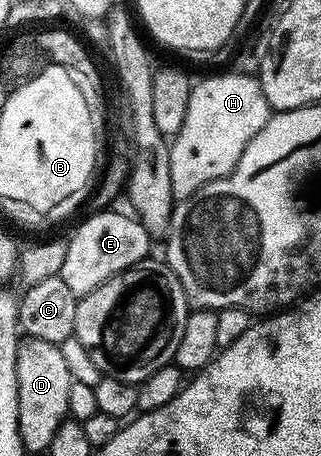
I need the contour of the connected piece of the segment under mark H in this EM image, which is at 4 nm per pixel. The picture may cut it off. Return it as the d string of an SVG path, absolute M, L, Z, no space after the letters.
M228 70L228 72L221 73L220 76L207 76L204 80L196 79L191 85L189 110L185 110L185 123L170 141L167 149L169 182L176 201L187 200L209 182L222 176L228 176L237 166L241 154L245 154L245 146L249 146L249 142L257 138L257 130L265 126L265 122L272 114L271 103L265 98L263 88L254 75Z

